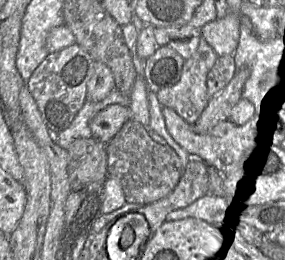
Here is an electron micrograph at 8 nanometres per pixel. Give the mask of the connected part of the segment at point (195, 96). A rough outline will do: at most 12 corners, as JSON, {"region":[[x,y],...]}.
{"region":[[199,35],[179,80],[155,94],[193,124],[207,102],[218,55]]}

